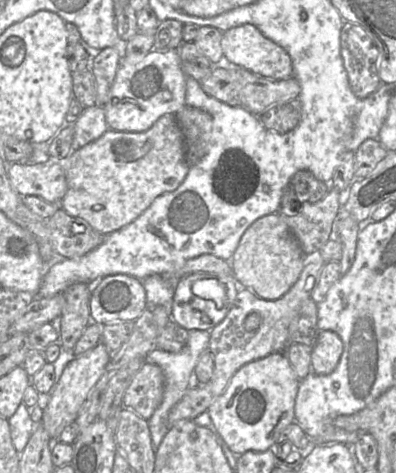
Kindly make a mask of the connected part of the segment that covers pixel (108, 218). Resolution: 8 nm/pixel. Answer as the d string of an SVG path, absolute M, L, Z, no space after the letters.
M175 114L161 116L144 132L108 129L98 139L73 151L65 160L58 161L63 161L67 181L67 191L59 203L60 207L69 215L85 220L102 234L109 234L126 226L143 213L156 197L176 190L190 169L184 134Z

